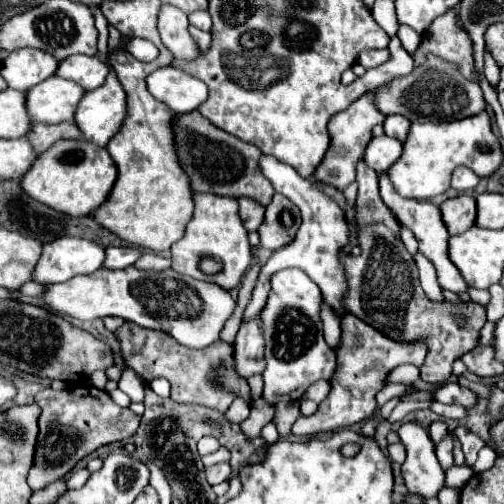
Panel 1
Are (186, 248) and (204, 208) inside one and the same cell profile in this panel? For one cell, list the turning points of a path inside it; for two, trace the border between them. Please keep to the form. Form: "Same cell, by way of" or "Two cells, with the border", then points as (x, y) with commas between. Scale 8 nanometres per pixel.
Same cell, by way of (200, 231)

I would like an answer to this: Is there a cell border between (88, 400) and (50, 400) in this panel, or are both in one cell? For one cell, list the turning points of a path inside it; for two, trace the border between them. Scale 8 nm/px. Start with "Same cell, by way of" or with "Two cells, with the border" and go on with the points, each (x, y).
Same cell, by way of (69, 399)

